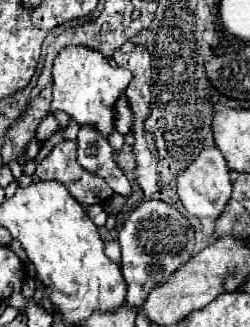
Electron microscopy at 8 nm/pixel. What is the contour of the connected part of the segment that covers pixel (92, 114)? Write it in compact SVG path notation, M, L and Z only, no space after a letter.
M68 45L60 49L54 61L54 95L52 111L64 111L80 125L96 125L96 129L108 137L114 129L114 103L120 93L128 87L132 73L120 69L112 59L106 59L104 53L86 47L86 45Z

